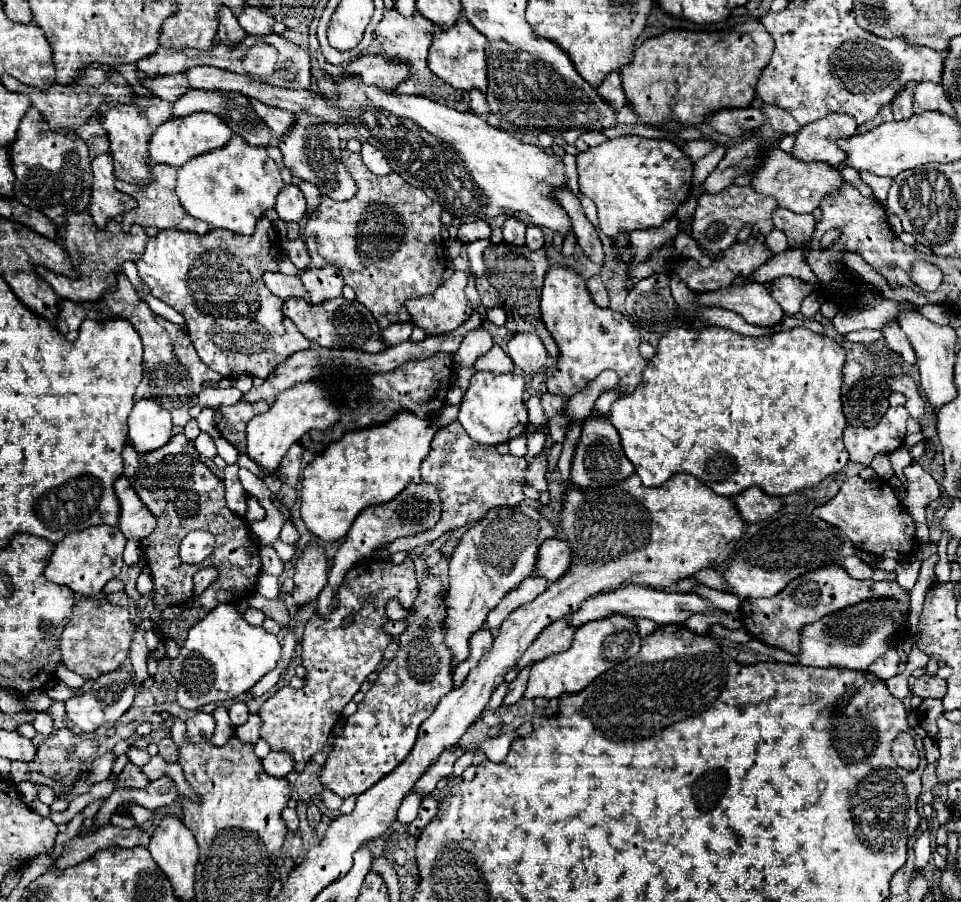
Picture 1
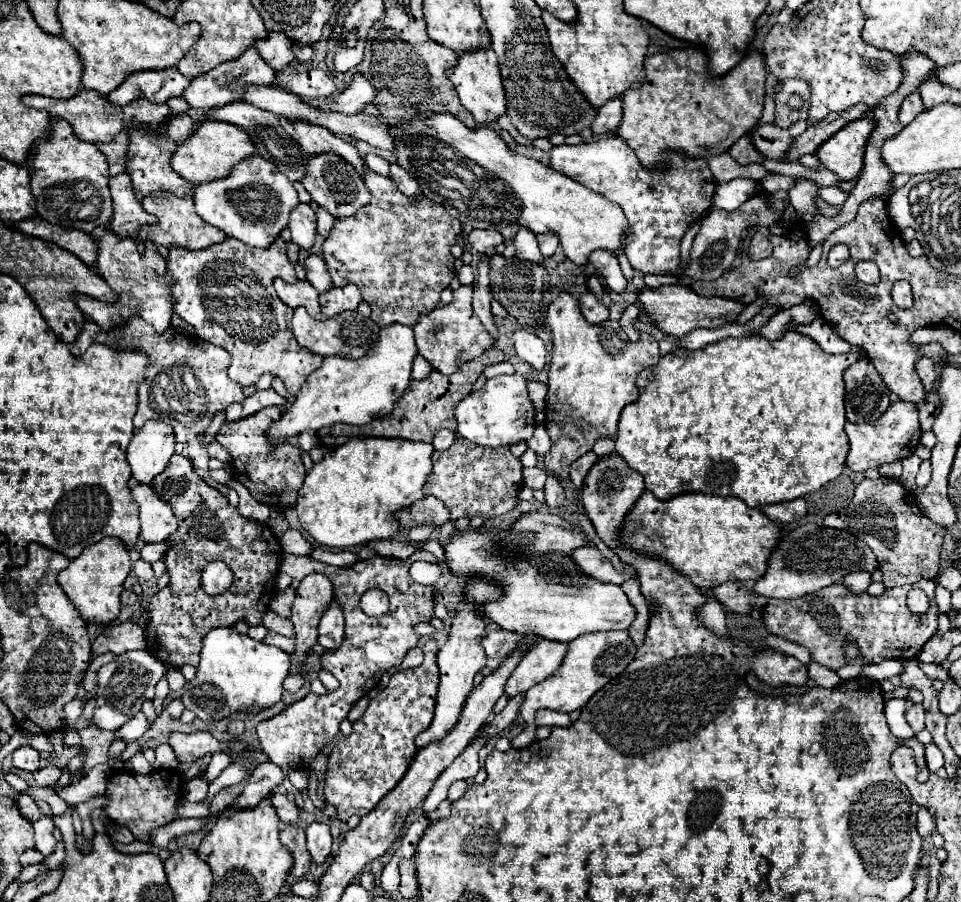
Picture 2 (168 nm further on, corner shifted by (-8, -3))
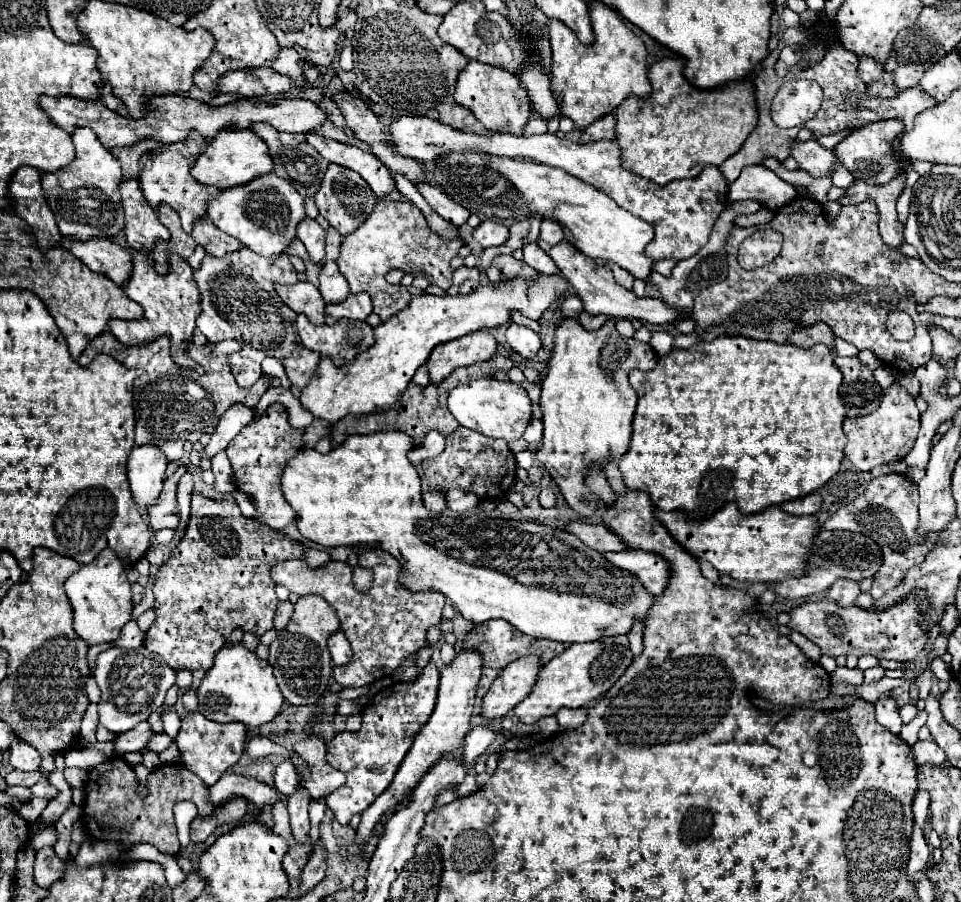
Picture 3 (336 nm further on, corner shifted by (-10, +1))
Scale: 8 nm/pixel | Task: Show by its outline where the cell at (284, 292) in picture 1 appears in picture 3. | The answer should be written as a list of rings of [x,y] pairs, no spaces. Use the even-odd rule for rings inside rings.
[[[298,281],[296,285],[276,283],[276,293],[290,309],[294,309],[296,313],[304,313],[314,325],[324,323],[324,305],[326,303],[322,301],[318,287],[314,287],[312,283],[308,283],[308,281],[304,281],[304,283]]]

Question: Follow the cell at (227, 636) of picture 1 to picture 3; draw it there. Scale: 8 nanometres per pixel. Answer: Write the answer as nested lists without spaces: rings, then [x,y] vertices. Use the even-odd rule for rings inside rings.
[[[240,643],[224,645],[214,655],[212,669],[206,671],[200,687],[196,689],[198,695],[198,711],[218,723],[240,721],[248,727],[260,727],[280,713],[284,697],[276,685],[276,677],[270,669],[266,659],[260,659],[254,651],[246,649]]]

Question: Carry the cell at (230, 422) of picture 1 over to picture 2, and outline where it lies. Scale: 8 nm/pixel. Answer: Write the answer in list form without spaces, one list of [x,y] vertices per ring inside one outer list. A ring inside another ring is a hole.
[[[268,407],[262,413],[246,417],[244,421],[236,421],[236,425],[222,425],[220,433],[216,435],[216,441],[222,447],[226,447],[228,453],[232,455],[234,479],[240,481],[256,501],[284,511],[296,505],[296,495],[302,485],[306,469],[300,461],[298,447],[293,447],[289,442],[272,446],[268,439],[270,423],[278,421],[280,415],[282,415],[280,407]]]

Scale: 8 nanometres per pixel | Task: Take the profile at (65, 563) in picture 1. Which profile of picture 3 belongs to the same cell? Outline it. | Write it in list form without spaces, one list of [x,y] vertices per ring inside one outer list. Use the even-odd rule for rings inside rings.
[[[104,549],[90,565],[84,565],[72,573],[64,583],[66,595],[74,609],[74,631],[88,643],[106,643],[116,641],[120,629],[130,621],[132,611],[132,593],[126,579],[124,565],[112,549]]]

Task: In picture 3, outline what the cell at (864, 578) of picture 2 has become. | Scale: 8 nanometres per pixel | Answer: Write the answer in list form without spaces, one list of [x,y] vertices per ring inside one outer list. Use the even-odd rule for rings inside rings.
[[[836,581],[828,591],[826,595],[830,595],[830,599],[834,599],[838,605],[842,607],[848,607],[854,603],[854,599],[860,595],[860,583],[858,581]]]

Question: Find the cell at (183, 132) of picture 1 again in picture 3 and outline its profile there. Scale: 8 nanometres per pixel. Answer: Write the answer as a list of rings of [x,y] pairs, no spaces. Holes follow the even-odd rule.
[[[226,127],[226,129],[220,129],[212,139],[208,139],[206,151],[198,155],[190,173],[196,181],[202,181],[204,185],[226,189],[234,185],[244,185],[246,181],[252,181],[254,177],[270,171],[272,171],[272,157],[266,149],[266,143],[262,143],[262,139],[256,137],[252,129]]]

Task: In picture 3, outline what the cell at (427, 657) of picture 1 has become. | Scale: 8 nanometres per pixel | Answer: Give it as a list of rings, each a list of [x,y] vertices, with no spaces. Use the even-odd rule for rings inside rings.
[[[430,661],[422,673],[412,681],[398,681],[382,693],[374,695],[362,711],[362,729],[356,733],[336,733],[328,745],[328,763],[346,775],[346,783],[326,797],[326,805],[334,811],[334,817],[348,825],[352,815],[362,813],[382,795],[392,783],[404,755],[408,753],[414,735],[424,727],[436,705],[438,669]]]

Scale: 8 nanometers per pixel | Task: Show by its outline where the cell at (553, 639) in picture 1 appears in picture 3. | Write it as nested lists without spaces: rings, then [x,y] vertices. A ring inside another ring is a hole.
[[[538,655],[522,657],[510,663],[496,677],[490,691],[482,699],[482,715],[486,715],[488,719],[504,717],[510,709],[514,709],[516,703],[528,697],[528,693],[536,685],[540,669],[542,669],[542,659]]]

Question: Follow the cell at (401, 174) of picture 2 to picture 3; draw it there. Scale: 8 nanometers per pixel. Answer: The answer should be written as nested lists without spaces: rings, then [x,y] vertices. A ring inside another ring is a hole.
[[[428,183],[416,185],[416,189],[422,193],[422,197],[426,199],[426,203],[428,203],[440,217],[444,217],[448,223],[460,227],[460,225],[464,225],[466,219],[470,217],[470,213],[468,213],[462,205],[454,203],[452,199],[448,199],[440,189],[436,189],[436,187],[428,185]]]

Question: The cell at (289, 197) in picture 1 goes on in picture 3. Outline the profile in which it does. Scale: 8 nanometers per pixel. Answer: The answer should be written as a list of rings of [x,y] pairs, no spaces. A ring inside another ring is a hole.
[[[304,217],[298,223],[298,231],[296,231],[298,239],[304,243],[308,255],[312,257],[314,263],[324,263],[324,229],[318,225],[316,219]]]

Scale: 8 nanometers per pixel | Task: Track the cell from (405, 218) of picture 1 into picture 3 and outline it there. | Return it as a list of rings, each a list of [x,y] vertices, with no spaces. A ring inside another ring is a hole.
[[[376,197],[374,213],[370,213],[370,217],[362,225],[358,225],[354,233],[348,233],[342,239],[340,257],[336,263],[340,267],[340,273],[346,277],[350,291],[366,291],[372,297],[374,313],[382,321],[386,321],[394,313],[406,309],[412,295],[404,285],[390,285],[384,275],[390,269],[402,269],[404,273],[426,273],[430,275],[434,285],[438,285],[440,289],[448,289],[452,285],[454,273],[454,269],[450,267],[450,259],[462,245],[464,243],[460,235],[446,241],[440,235],[432,233],[424,213],[412,201],[388,201],[386,197]]]

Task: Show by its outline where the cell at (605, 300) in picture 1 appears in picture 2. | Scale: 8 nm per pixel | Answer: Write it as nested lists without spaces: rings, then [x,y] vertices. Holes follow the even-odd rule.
[[[594,293],[582,295],[578,299],[578,303],[580,303],[580,311],[582,311],[582,315],[586,317],[588,323],[596,325],[596,323],[602,323],[602,321],[608,319],[608,309],[598,301],[598,297]]]

